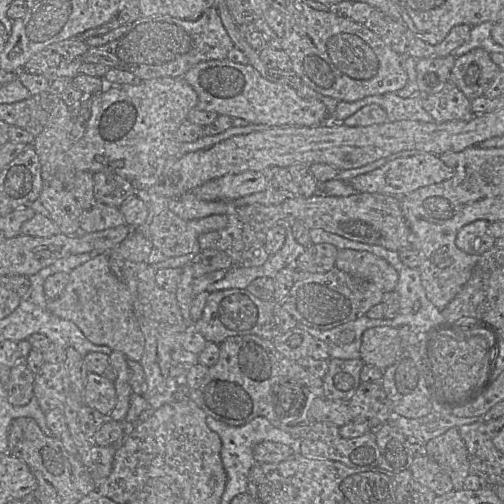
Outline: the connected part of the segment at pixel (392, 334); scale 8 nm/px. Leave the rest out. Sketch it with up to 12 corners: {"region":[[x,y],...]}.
{"region":[[381,325],[365,331],[365,364],[383,371],[402,353],[397,328]]}

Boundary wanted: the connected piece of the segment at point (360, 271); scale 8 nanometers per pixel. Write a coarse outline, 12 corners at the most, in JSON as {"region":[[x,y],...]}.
{"region":[[341,249],[337,266],[384,290],[396,268],[379,254]]}

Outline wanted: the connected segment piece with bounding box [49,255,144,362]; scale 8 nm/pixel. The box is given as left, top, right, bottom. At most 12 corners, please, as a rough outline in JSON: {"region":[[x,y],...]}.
{"region":[[97,255],[49,298],[54,315],[138,362],[129,291]]}

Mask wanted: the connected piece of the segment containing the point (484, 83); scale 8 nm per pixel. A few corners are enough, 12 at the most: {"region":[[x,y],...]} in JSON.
{"region":[[483,49],[455,54],[451,79],[469,99],[498,67]]}

